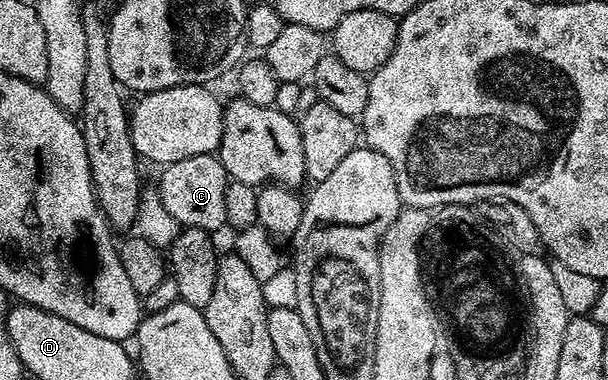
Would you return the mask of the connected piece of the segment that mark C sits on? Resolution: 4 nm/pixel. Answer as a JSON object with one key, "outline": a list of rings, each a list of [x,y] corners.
{"outline":[[[218,154],[185,157],[185,161],[166,164],[162,168],[157,190],[169,215],[178,221],[180,228],[196,227],[218,233],[227,227],[225,201],[229,176]]]}

